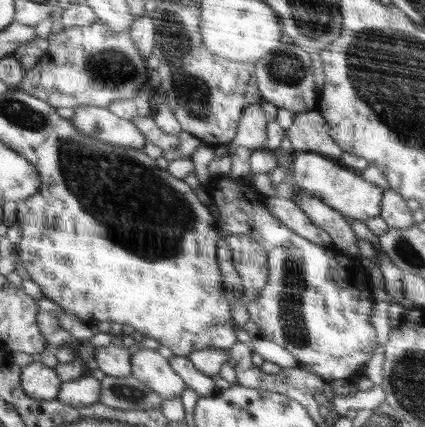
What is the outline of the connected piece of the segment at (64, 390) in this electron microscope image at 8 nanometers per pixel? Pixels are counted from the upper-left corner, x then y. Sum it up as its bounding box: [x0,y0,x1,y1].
[56,373,101,408]

